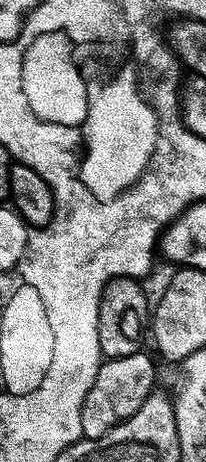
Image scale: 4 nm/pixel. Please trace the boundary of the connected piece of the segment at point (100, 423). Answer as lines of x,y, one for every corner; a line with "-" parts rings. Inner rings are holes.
139,351
131,354
130,357
107,359
101,362
98,375
82,403
83,438
97,439
104,436
110,429
129,419
153,394
156,367
145,353

